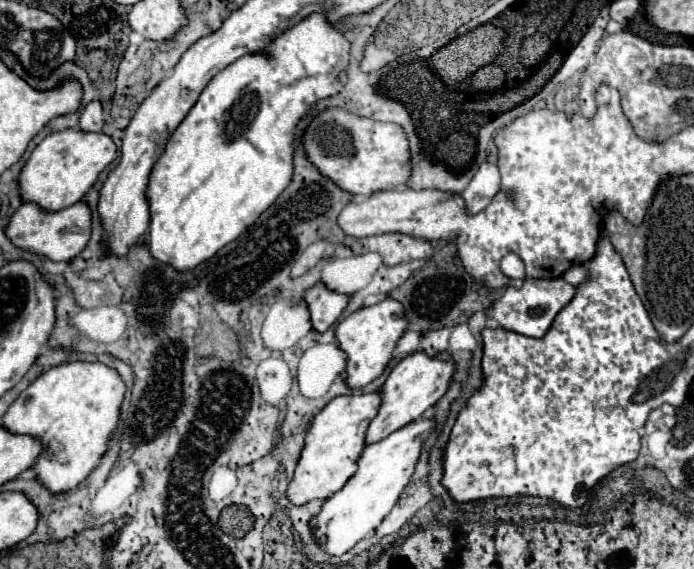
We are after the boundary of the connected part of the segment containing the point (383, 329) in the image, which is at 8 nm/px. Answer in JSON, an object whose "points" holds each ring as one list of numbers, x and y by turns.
{"points":[[385,298,373,306,359,308,337,324,335,338,339,340,341,350,345,350,349,356,345,368,345,380,351,388,361,388,385,372,387,364,393,358,393,350,403,332,407,330,407,326,409,322,405,318,405,308,395,298]]}

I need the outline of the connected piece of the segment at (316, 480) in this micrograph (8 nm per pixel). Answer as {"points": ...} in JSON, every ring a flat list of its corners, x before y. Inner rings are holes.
{"points":[[381,392,369,394,349,394,333,398,313,420,311,430,305,436,305,448,297,464,295,476,287,488,287,496,293,504,305,504,313,498,329,498,345,486,345,482,357,472,357,458,365,450,365,430,369,422,377,416,377,406,381,406]]}

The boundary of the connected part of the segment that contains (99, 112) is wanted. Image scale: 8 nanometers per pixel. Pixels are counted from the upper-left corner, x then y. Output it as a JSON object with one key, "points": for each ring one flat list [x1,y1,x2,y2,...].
{"points":[[93,100,83,108,79,128,85,132,101,132,103,130,103,106,99,100]]}

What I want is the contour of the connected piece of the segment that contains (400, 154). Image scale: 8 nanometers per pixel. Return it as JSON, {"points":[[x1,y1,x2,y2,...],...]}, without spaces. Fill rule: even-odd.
{"points":[[341,108,315,116,305,130,303,144,307,158,319,172,351,194,369,196,377,190,393,190,407,184,413,172,409,140,403,126,359,118]]}

